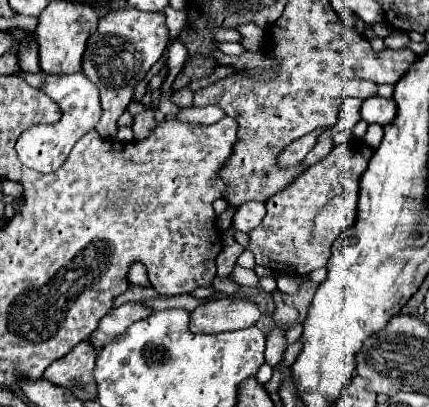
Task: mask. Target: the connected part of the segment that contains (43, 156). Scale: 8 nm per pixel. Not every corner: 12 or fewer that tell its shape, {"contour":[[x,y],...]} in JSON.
{"contour":[[41,73],[39,91],[61,121],[24,131],[24,166],[57,171],[101,119],[99,89],[83,73]]}

